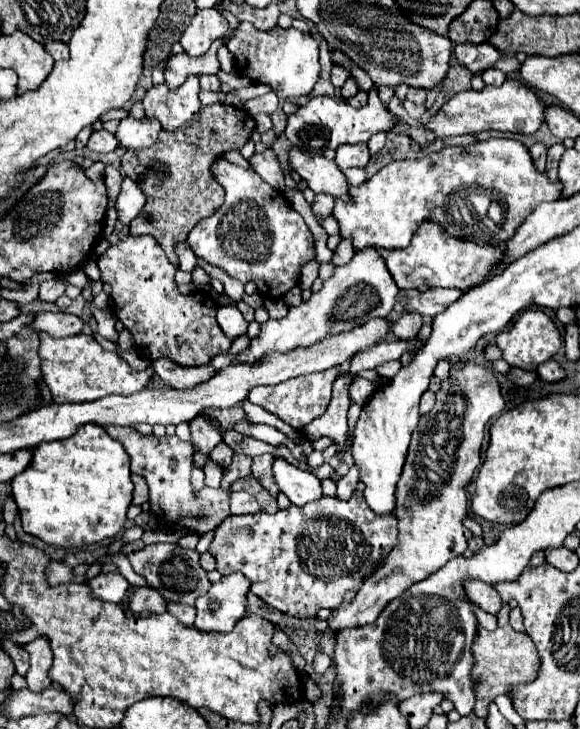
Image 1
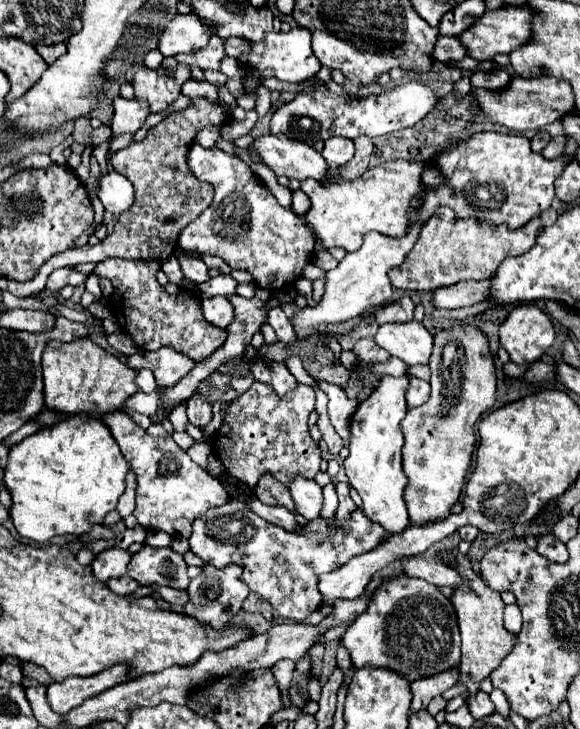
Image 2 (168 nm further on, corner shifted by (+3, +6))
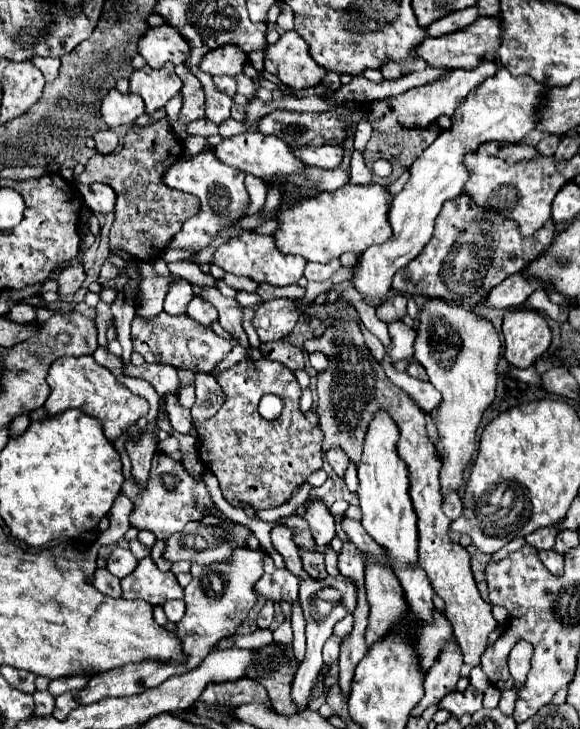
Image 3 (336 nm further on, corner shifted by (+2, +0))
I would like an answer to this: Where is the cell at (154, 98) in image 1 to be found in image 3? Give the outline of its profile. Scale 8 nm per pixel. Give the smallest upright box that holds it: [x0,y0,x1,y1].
[129,64,181,114]

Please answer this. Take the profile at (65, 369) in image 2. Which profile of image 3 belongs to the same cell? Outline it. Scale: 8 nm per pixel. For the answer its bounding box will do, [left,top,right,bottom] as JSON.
[45,356,149,440]

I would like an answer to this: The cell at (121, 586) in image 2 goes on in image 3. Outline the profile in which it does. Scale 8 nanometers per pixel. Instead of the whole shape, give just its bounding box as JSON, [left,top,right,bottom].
[93,568,121,598]

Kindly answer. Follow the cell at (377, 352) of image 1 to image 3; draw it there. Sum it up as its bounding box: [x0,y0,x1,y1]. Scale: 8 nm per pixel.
[389,322,417,362]

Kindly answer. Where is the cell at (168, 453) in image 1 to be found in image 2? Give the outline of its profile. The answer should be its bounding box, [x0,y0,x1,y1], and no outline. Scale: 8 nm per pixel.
[102,412,230,538]

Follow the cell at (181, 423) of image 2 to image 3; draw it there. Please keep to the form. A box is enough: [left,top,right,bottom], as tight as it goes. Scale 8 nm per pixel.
[177,386,195,408]

